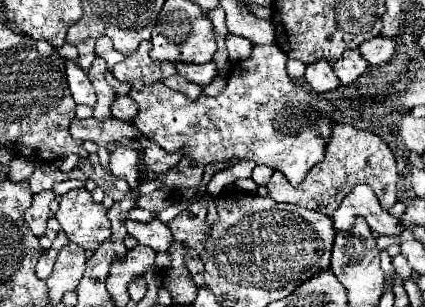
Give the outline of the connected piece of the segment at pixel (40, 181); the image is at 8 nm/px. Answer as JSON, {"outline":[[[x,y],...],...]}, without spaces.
{"outline":[[[38,166],[30,178],[30,188],[32,192],[46,192],[48,188],[52,188],[56,182],[62,180],[79,179],[86,181],[88,177],[77,166],[70,172],[60,172],[56,166]]]}

